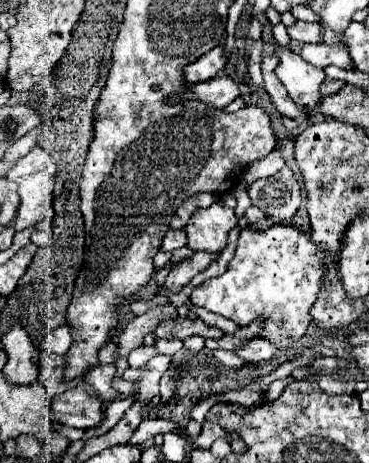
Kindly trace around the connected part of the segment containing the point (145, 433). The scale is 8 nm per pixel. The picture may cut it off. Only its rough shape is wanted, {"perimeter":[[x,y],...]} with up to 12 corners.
{"perimeter":[[147,418],[131,436],[131,444],[139,446],[145,440],[179,432],[175,422]]}

